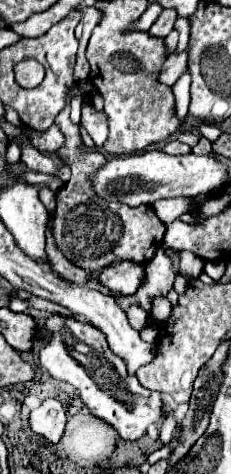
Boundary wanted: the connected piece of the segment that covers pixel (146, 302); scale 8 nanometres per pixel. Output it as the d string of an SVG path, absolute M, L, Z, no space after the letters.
M159 249L155 257L145 265L145 281L139 291L135 295L113 293L113 299L123 311L129 311L131 305L137 305L147 311L147 315L151 315L153 297L167 297L167 293L173 289L175 275L177 269L173 265L173 259L163 249Z

